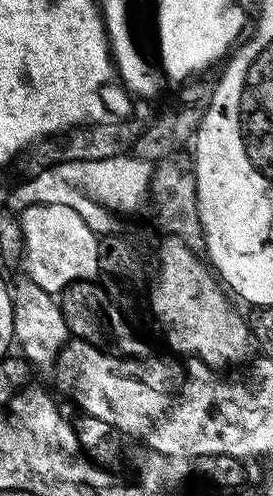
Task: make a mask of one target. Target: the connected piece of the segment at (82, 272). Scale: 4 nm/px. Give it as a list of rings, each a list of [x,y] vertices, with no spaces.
[[[29,206],[22,209],[23,255],[21,262],[27,266],[26,275],[41,290],[52,294],[62,293],[78,280],[94,281],[99,275],[100,237],[69,206]]]

